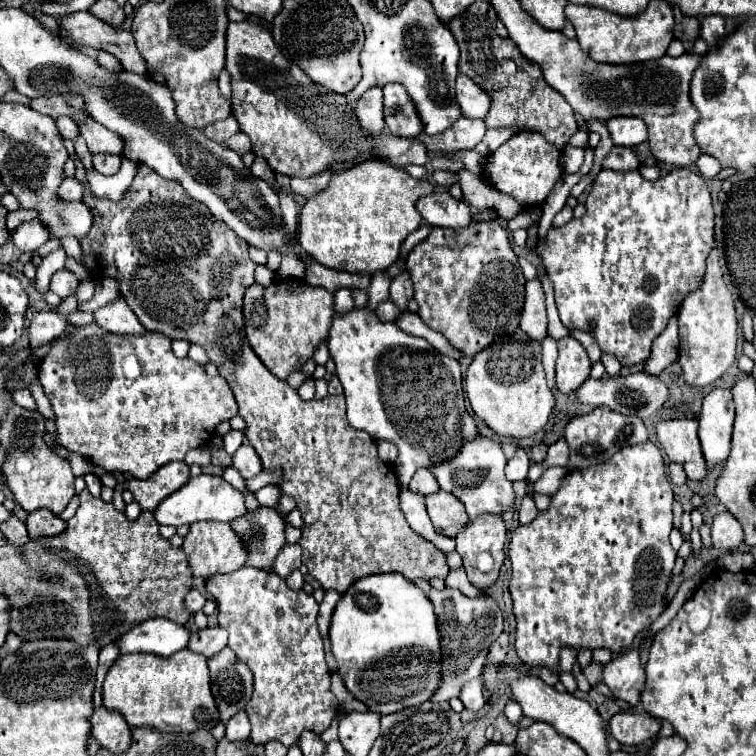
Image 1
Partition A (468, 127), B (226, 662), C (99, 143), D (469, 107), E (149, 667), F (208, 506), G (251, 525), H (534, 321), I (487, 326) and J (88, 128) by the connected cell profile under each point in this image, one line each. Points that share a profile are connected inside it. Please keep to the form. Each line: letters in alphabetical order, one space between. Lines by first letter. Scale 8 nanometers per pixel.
A
B
C J
D
E
F
G
H
I

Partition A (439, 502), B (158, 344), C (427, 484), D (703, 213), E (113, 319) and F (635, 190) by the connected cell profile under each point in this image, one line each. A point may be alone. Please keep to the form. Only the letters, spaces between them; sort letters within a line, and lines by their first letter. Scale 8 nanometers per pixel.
A
B
C
D F
E

